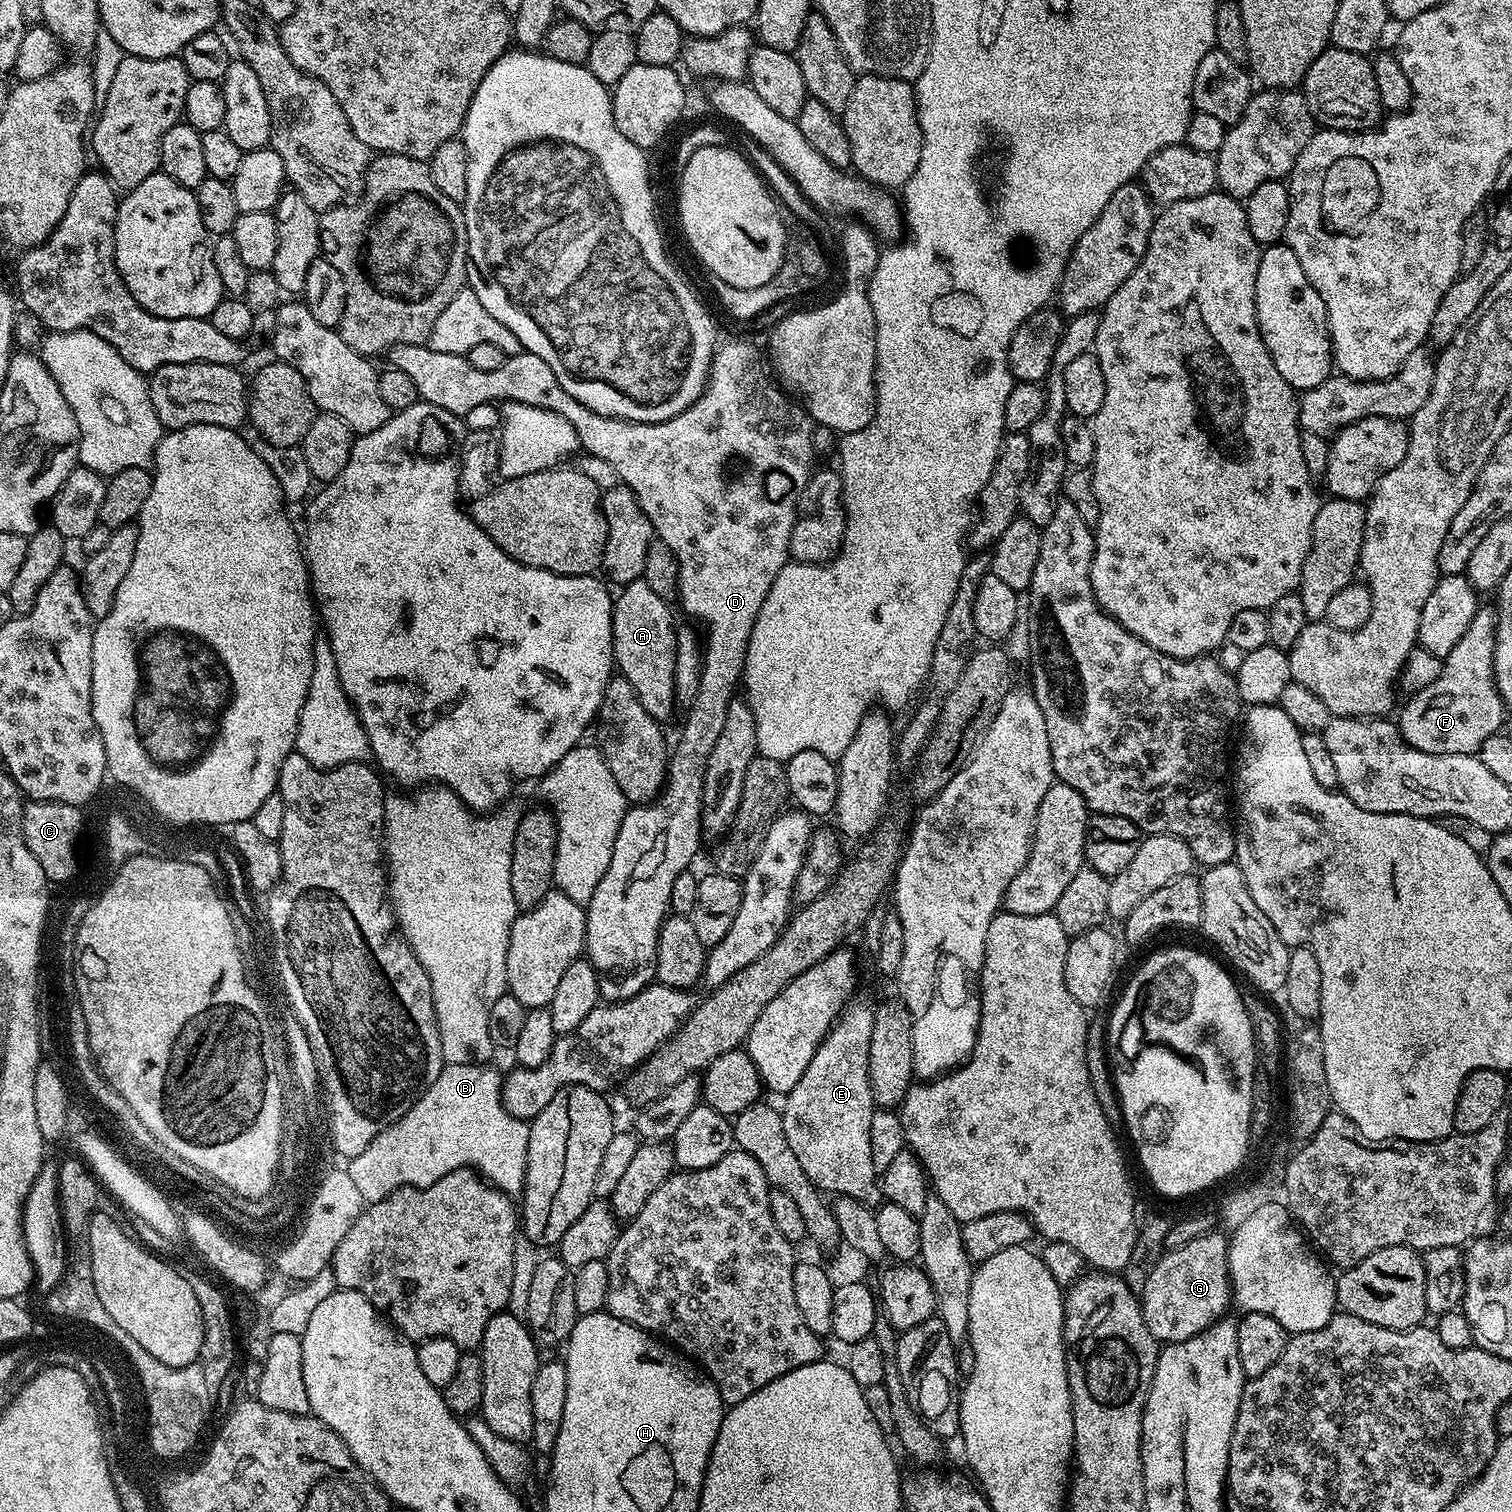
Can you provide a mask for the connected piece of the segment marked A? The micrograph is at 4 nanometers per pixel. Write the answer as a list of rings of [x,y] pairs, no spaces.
[[[641,578],[623,585],[615,593],[612,605],[612,655],[619,675],[634,686],[638,702],[646,714],[667,722],[678,708],[674,694],[674,654],[677,625],[672,625],[669,601],[658,598]]]

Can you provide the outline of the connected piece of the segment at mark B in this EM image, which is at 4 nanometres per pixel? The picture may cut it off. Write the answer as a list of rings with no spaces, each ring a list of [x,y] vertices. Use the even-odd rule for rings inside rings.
[[[488,1062],[482,1064],[445,1064],[443,1070],[438,1074],[438,1078],[434,1078],[431,1086],[412,1103],[410,1110],[404,1117],[396,1120],[390,1127],[378,1134],[378,1137],[374,1138],[374,1142],[362,1154],[353,1156],[347,1161],[346,1171],[350,1174],[350,1178],[353,1179],[354,1186],[357,1187],[358,1192],[369,1203],[384,1200],[396,1188],[425,1188],[426,1186],[430,1186],[434,1182],[446,1178],[446,1174],[458,1170],[461,1166],[467,1166],[475,1170],[493,1188],[497,1188],[499,1192],[506,1192],[513,1198],[519,1197],[523,1193],[524,1179],[526,1178],[526,1150],[530,1142],[530,1124],[527,1120],[514,1118],[506,1110],[506,1106],[500,1097],[502,1091],[502,1072],[499,1072],[496,1068],[491,1068],[492,1066]]]

